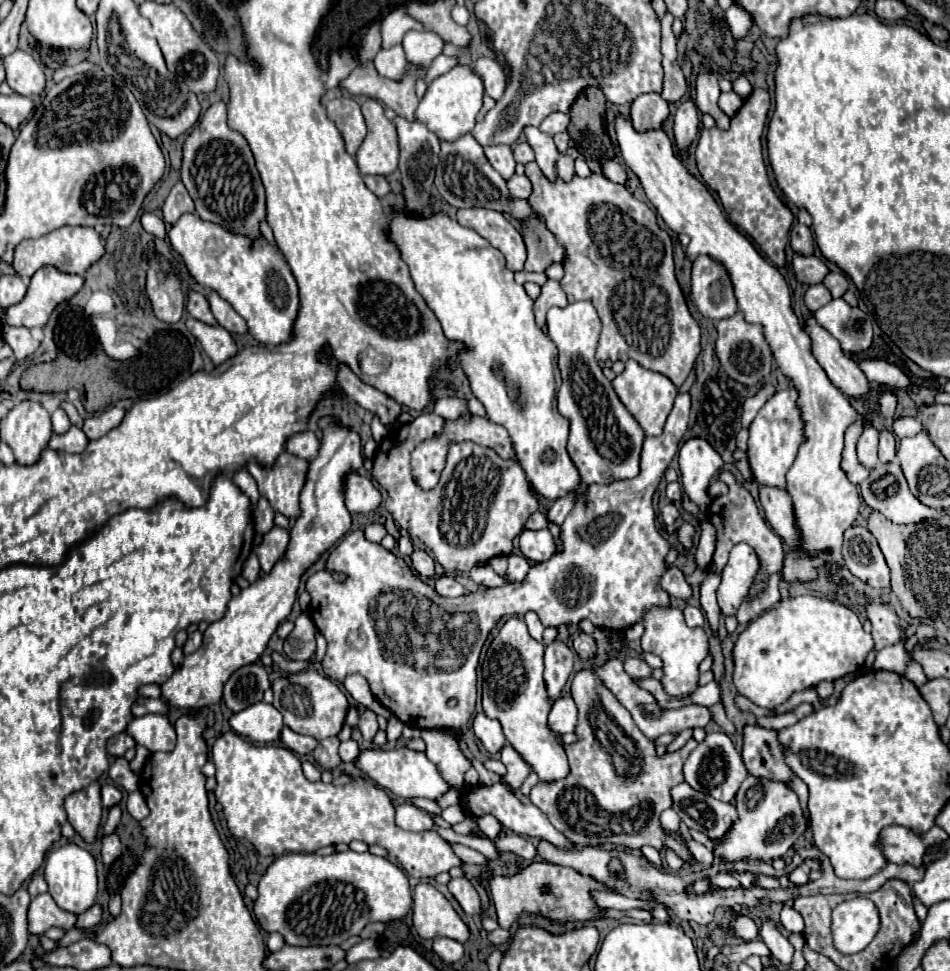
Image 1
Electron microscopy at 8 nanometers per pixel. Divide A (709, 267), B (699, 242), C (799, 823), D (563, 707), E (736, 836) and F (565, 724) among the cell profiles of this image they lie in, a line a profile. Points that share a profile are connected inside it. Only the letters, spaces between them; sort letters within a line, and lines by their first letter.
A
B
C E
D F

